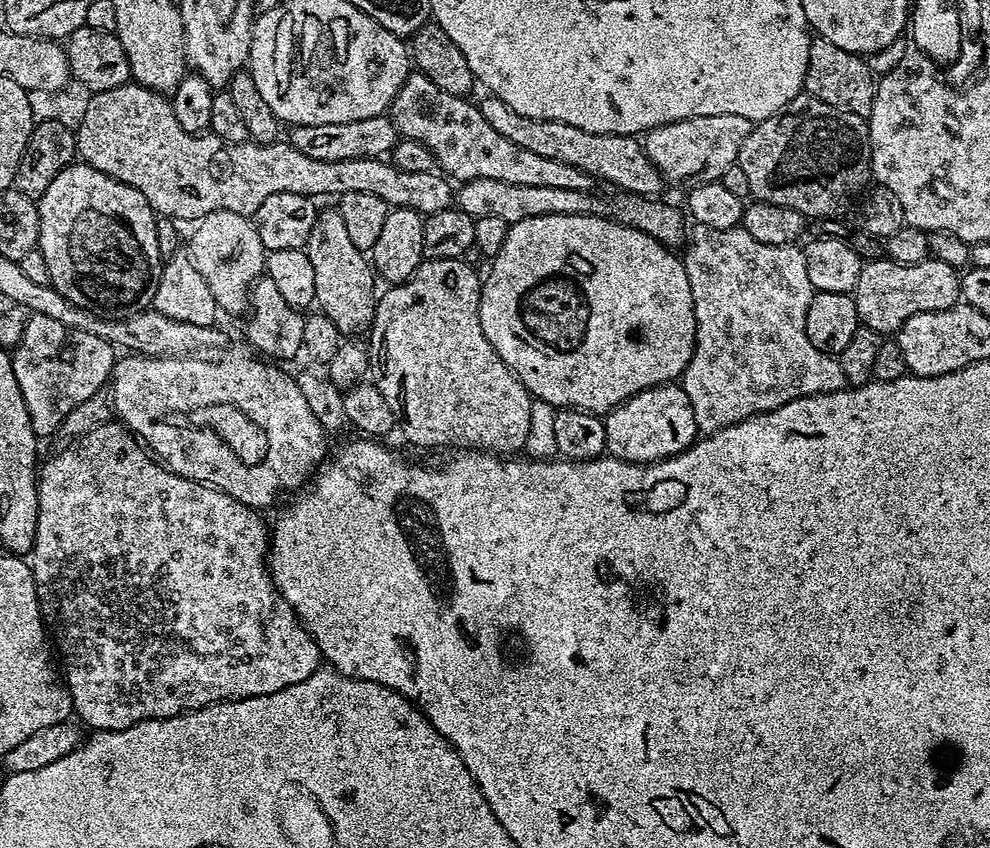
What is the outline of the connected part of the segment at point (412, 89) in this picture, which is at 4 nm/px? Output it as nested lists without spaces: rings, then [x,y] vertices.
[[[409,71],[406,82],[398,90],[390,109],[392,125],[405,140],[417,140],[434,154],[439,171],[456,182],[473,180],[474,178],[494,178],[498,182],[514,182],[518,186],[559,186],[561,190],[589,191],[593,187],[592,177],[574,166],[566,166],[566,162],[558,162],[554,158],[545,158],[542,154],[533,154],[530,150],[522,150],[522,146],[514,146],[514,142],[502,138],[486,118],[482,118],[479,107],[471,104],[471,99],[446,94],[430,82],[421,72]]]

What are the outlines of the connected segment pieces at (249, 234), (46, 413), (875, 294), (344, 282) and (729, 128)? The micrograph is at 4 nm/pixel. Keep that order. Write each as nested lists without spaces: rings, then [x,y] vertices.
[[[218,210],[195,221],[193,228],[196,229],[192,232],[192,241],[189,244],[187,241],[186,251],[194,266],[198,266],[198,274],[206,278],[217,309],[221,313],[247,313],[252,286],[266,272],[266,249],[262,246],[262,238],[258,238],[255,223],[242,214]]]
[[[46,314],[29,315],[26,330],[22,330],[22,338],[10,355],[18,390],[22,390],[32,428],[40,438],[55,437],[66,414],[111,381],[112,367],[118,359],[114,345],[98,334],[67,328],[54,318],[46,318]]]
[[[887,258],[869,259],[858,274],[856,288],[850,295],[863,327],[881,334],[895,334],[906,318],[914,318],[914,314],[954,307],[961,299],[960,276],[957,269],[946,266],[946,262],[931,258],[917,264],[895,264]]]
[[[338,210],[332,212],[321,211],[314,222],[314,230],[310,230],[310,238],[306,245],[306,251],[310,258],[310,266],[314,266],[314,301],[319,315],[330,318],[334,326],[338,326],[341,337],[352,338],[357,334],[364,334],[371,329],[372,319],[376,317],[376,301],[378,291],[376,292],[377,277],[374,275],[374,269],[370,263],[369,257],[350,242],[350,237],[346,231],[346,226],[342,223],[342,214]]]
[[[738,114],[695,116],[651,128],[642,143],[650,162],[669,185],[679,180],[687,186],[710,184],[719,181],[721,174],[736,163],[742,142],[746,142],[753,127],[753,121]]]

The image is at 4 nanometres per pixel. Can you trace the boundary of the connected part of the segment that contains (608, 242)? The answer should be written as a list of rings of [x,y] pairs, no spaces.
[[[535,216],[509,227],[502,250],[491,257],[489,264],[492,265],[488,268],[488,276],[486,272],[480,285],[482,334],[486,334],[498,358],[506,362],[508,369],[525,384],[535,399],[550,403],[557,410],[577,408],[583,412],[607,414],[642,390],[656,384],[676,382],[683,377],[696,345],[696,307],[690,278],[686,278],[683,259],[667,244],[650,238],[650,234],[642,234],[642,230],[634,230],[602,216]]]

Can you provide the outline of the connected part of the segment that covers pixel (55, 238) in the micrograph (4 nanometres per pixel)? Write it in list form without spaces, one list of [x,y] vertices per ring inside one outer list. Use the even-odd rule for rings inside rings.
[[[73,162],[54,178],[54,182],[50,182],[46,194],[39,198],[38,207],[38,247],[50,269],[50,284],[62,294],[62,298],[74,302],[74,306],[82,310],[90,310],[95,316],[107,316],[110,320],[121,320],[152,308],[162,267],[156,233],[158,217],[150,202],[146,202],[134,186],[126,186],[102,174],[102,170],[94,170],[89,164]]]

